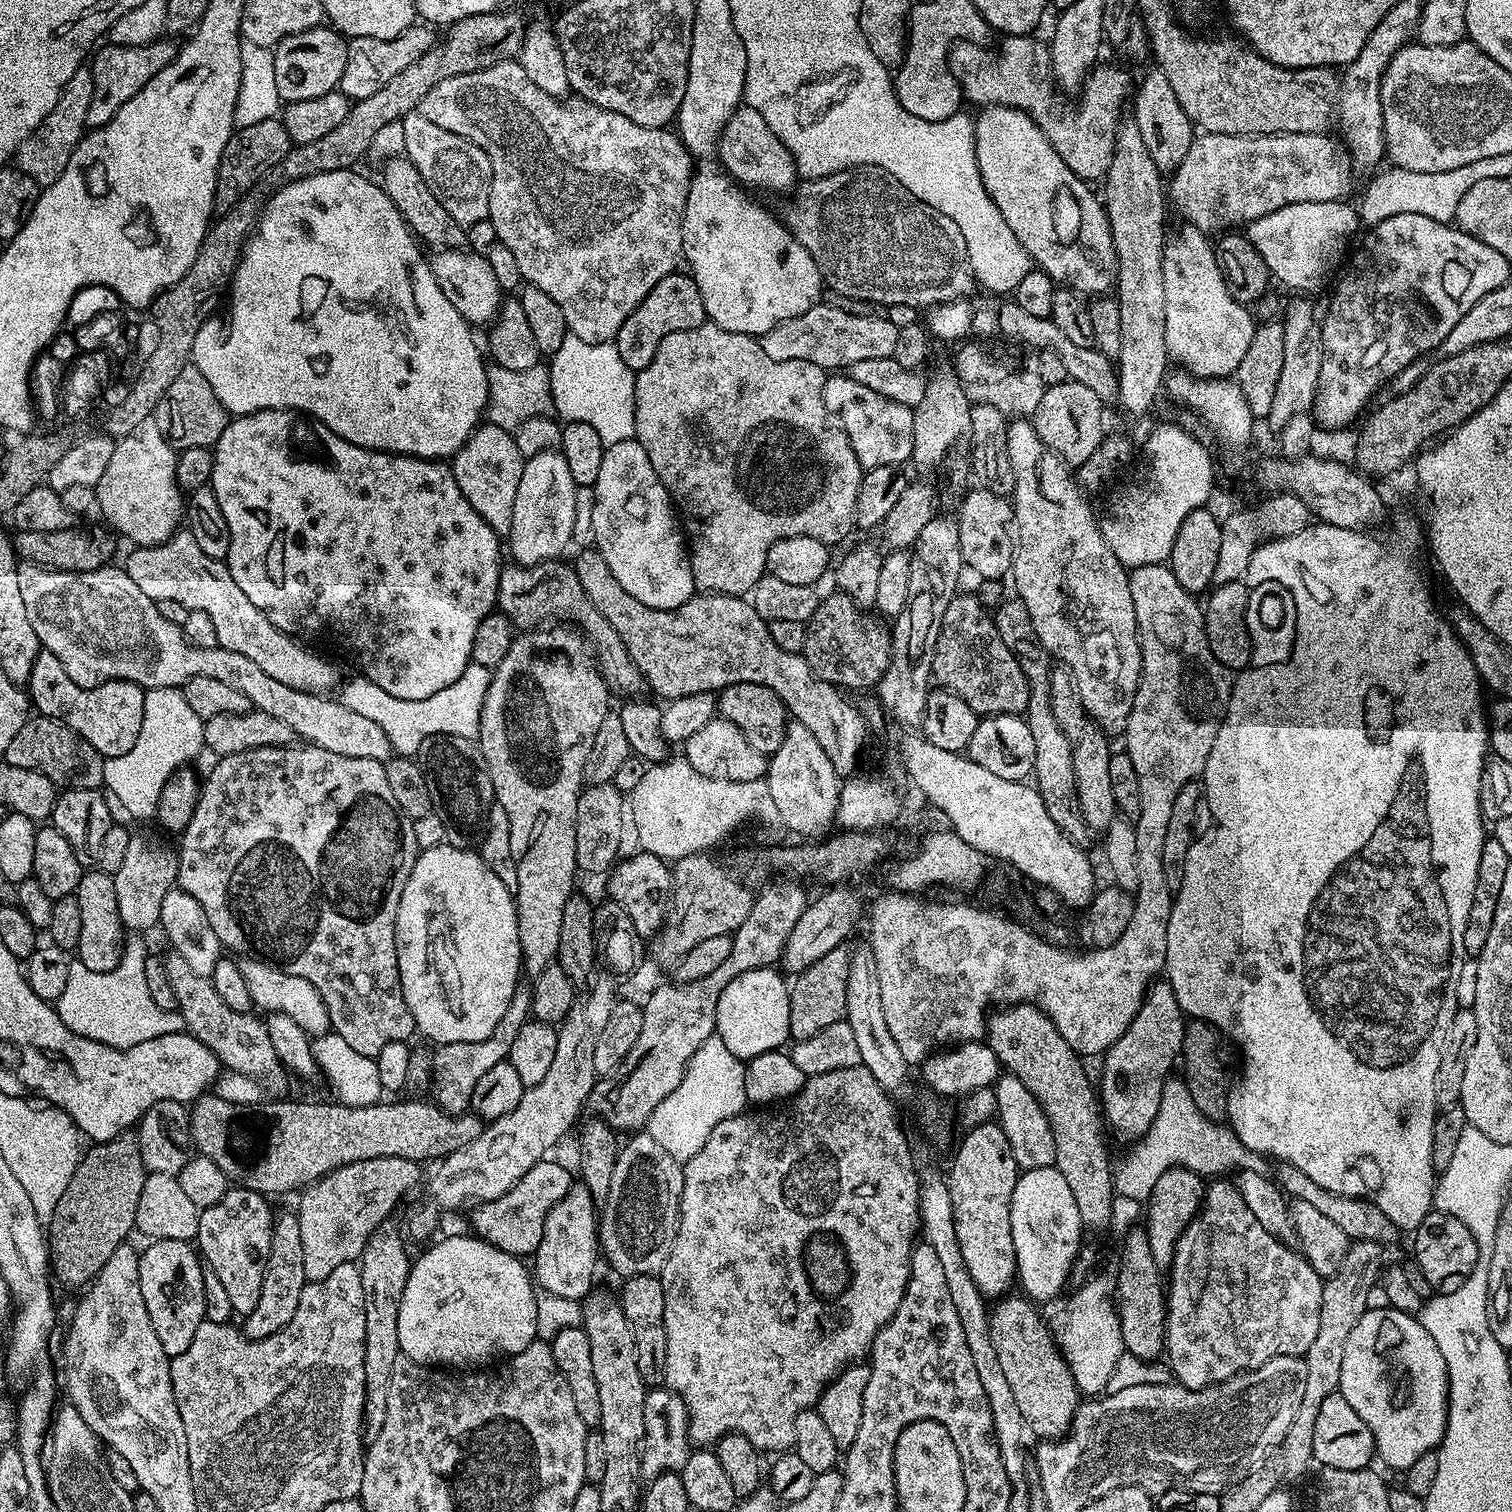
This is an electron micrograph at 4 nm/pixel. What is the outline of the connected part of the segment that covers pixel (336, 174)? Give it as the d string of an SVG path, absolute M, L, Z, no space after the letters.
M351 168L330 170L326 174L314 174L313 176L303 176L297 180L289 180L286 187L277 190L269 198L267 204L264 205L264 211L261 212L260 219L250 239L244 245L244 251L240 257L240 267L236 269L235 275L240 280L240 292L230 292L230 300L240 300L240 304L248 304L248 300L268 300L268 292L260 292L260 288L264 288L264 284L260 284L260 280L268 280L268 272L272 272L272 280L280 280L280 276L284 276L284 300L296 300L296 304L264 304L264 308L280 308L280 312L292 312L292 308L296 308L296 312L300 312L300 328L207 328L207 326L203 325L194 338L191 363L195 364L198 370L202 370L202 375L206 378L206 382L210 382L210 386L214 389L214 394L218 394L218 402L222 402L222 406L233 417L249 416L251 412L265 412L271 408L291 410L322 422L330 430L334 430L334 434L346 438L346 442L354 442L354 446L362 446L375 452L390 452L402 456L420 456L423 460L447 461L472 437L472 431L477 428L485 415L488 406L488 368L486 363L484 364L483 358L480 357L480 348L476 345L475 338L472 337L473 329L468 321L462 318L462 314L458 314L458 310L454 310L454 306L450 306L450 298L446 298L446 294L442 294L442 286L438 286L438 282L434 278L432 267L429 264L429 257L425 254L423 256L419 247L421 248L421 245L416 237L412 235L411 228L409 228L407 222L402 218L402 214L394 206L394 202L384 193L383 187L377 181L375 184L374 181L367 180L360 173L360 170Z

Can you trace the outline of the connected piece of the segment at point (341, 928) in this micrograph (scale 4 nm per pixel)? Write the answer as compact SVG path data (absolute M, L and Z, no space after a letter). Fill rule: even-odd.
M285 746L283 748L255 748L242 754L221 756L216 765L203 777L199 785L197 806L190 818L189 825L179 837L178 855L180 865L176 875L178 887L202 910L206 910L206 918L210 918L210 926L214 926L214 934L218 934L221 945L230 948L244 958L263 960L275 964L286 974L306 978L324 996L328 1023L331 1031L347 1042L358 1054L366 1054L375 1058L389 1042L411 1041L413 1032L417 1031L414 1014L406 1006L406 998L402 994L402 982L398 970L398 954L396 953L396 915L398 902L402 898L402 890L406 886L409 874L414 870L418 850L414 842L414 826L412 819L398 806L390 786L386 782L384 764L370 758L346 757L343 754L330 753L329 750L313 746Z

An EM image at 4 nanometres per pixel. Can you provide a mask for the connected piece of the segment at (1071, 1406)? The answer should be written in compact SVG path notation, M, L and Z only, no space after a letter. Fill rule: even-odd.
M1008 1294L997 1299L990 1308L988 1330L994 1344L994 1354L998 1354L998 1362L1002 1366L1006 1383L1010 1385L1010 1390L1014 1393L1014 1399L1018 1401L1018 1411L1022 1413L1025 1429L1031 1435L1033 1432L1034 1435L1040 1436L1036 1438L1041 1441L1055 1440L1063 1437L1071 1428L1074 1414L1082 1403L1082 1393L1076 1388L1075 1380L1053 1339L1053 1333L1050 1331L1049 1325L1044 1325L1043 1318L1036 1313L1037 1305L1023 1295L1012 1295Z

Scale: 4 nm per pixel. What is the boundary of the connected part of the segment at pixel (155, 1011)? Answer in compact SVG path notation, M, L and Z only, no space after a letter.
M128 932L123 954L114 970L89 970L78 960L69 963L66 987L54 1006L68 1029L78 1036L102 1041L113 1048L137 1045L162 1034L185 1031L180 1012L163 1010L147 989L145 964L150 948L145 939L147 937L141 932Z

